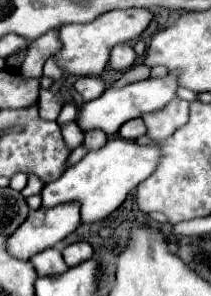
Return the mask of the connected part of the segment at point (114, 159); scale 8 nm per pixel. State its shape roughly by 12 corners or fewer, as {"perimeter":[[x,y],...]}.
{"perimeter":[[109,138],[41,192],[107,218],[159,162],[159,144]]}

